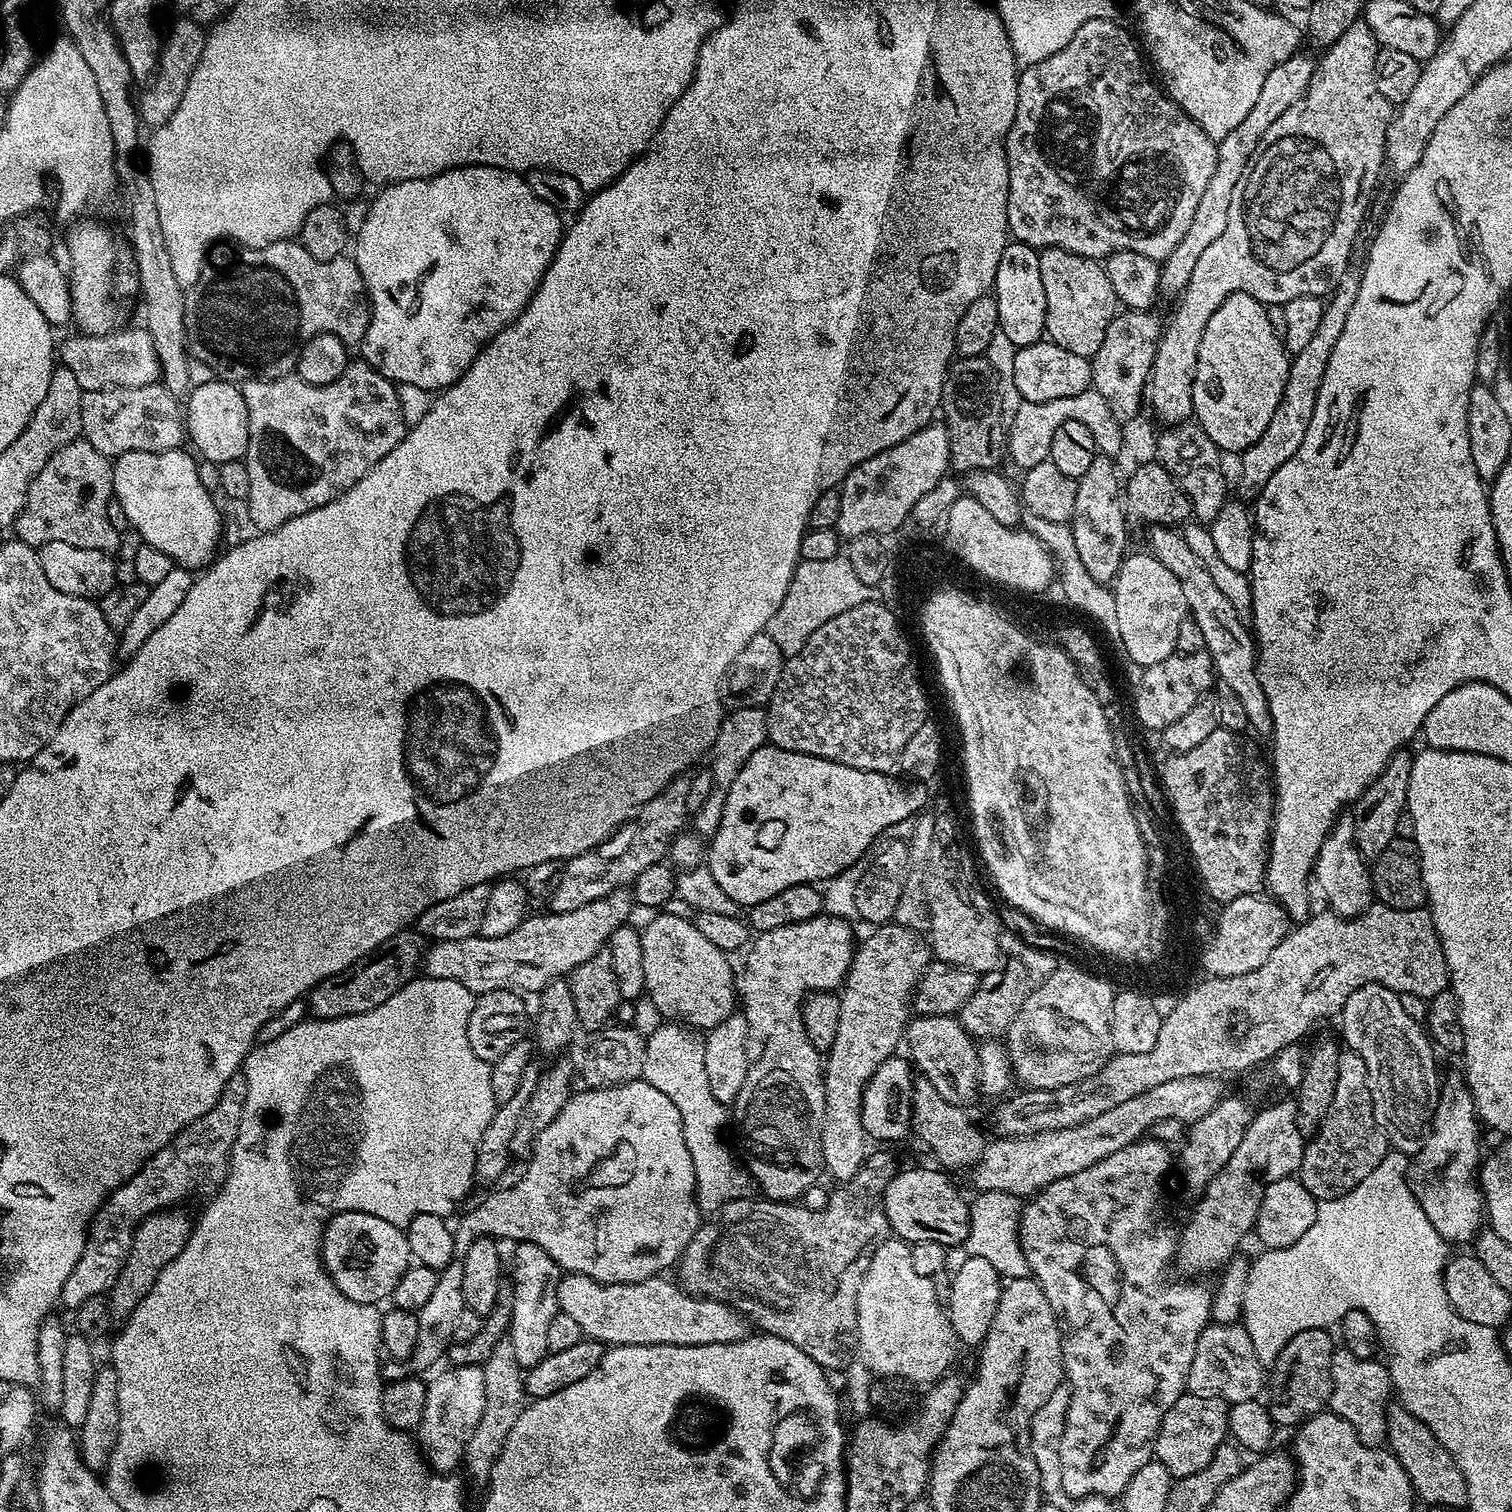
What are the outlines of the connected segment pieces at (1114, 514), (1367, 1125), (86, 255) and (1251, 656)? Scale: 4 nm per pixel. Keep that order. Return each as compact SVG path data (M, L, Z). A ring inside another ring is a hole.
M1098 454L1086 474L1076 481L1078 495L1074 497L1074 514L1070 525L1078 555L1086 570L1100 585L1115 580L1122 566L1128 548L1128 524L1130 516L1126 511L1126 492L1122 487L1122 476L1116 473L1113 457Z
M1341 1051L1334 1102L1330 1102L1316 1135L1304 1145L1298 1178L1316 1201L1337 1200L1368 1177L1389 1150L1388 1135L1374 1118L1366 1062L1356 1052Z
M92 218L73 223L68 236L66 271L72 286L72 319L83 335L104 336L125 323L124 300L139 293L140 282L131 247L125 241L123 244L106 225L88 219Z
M1153 525L1150 532L1152 532L1151 555L1158 558L1178 578L1190 618L1201 627L1205 651L1212 656L1215 675L1219 683L1230 686L1230 689L1237 694L1243 709L1246 710L1248 728L1264 738L1271 737L1270 702L1266 698L1266 690L1262 690L1262 682L1256 672L1258 649L1253 633L1230 601L1219 592L1218 586L1210 577L1210 572L1195 557L1194 550L1187 545L1183 533L1167 525Z

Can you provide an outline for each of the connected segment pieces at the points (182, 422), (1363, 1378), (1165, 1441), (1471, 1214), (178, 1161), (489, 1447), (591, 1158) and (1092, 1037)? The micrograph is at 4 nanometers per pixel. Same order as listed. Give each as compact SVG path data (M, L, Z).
M163 383L134 386L133 388L103 388L85 392L80 403L80 430L82 438L98 450L98 454L115 458L127 452L174 452L186 444L186 416L177 397L164 388Z
M1343 1346L1337 1347L1332 1356L1332 1396L1328 1399L1330 1411L1350 1422L1360 1437L1373 1446L1383 1445L1388 1435L1388 1392L1393 1391L1387 1367L1378 1361L1358 1358L1358 1354L1350 1354Z
M1185 1394L1166 1410L1166 1418L1162 1418L1162 1426L1158 1430L1155 1459L1161 1464L1173 1478L1198 1474L1214 1458L1216 1447L1225 1443L1229 1435L1228 1409L1230 1405L1223 1396L1193 1396Z
M1459 1071L1456 1072L1445 1075L1428 1138L1409 1165L1409 1183L1416 1200L1430 1218L1431 1225L1450 1244L1471 1243L1484 1220L1483 1193L1478 1183L1482 1160L1480 1122L1467 1081Z
M243 1071L235 1072L226 1082L218 1102L202 1114L186 1130L182 1130L158 1154L154 1154L122 1186L118 1186L100 1205L88 1226L88 1237L82 1254L66 1282L62 1286L60 1300L69 1310L75 1310L86 1298L104 1296L114 1286L114 1278L130 1254L130 1242L136 1227L147 1216L171 1209L192 1187L212 1194L224 1183L228 1174L228 1159L234 1142L240 1133L242 1110L246 1106L246 1078Z
M505 1338L494 1346L490 1358L482 1365L486 1378L486 1407L482 1409L482 1418L478 1418L478 1426L474 1426L474 1434L470 1434L470 1442L464 1448L462 1468L465 1468L480 1486L487 1485L488 1477L492 1475L492 1468L500 1451L504 1448L506 1438L510 1438L510 1430L514 1430L514 1422L523 1414L526 1407L526 1393L524 1390L525 1369L520 1367L514 1346Z
M643 1078L613 1088L573 1091L572 1095L568 1097L566 1106L562 1106L562 1110L558 1110L558 1118L554 1118L554 1122L550 1122L550 1126L546 1126L546 1130L542 1134L538 1134L532 1147L532 1155L527 1157L526 1164L528 1164L528 1173L513 1188L504 1188L501 1192L490 1193L477 1206L476 1212L465 1214L464 1222L472 1227L471 1235L473 1237L491 1236L499 1238L501 1241L512 1240L511 1242L542 1246L542 1250L546 1250L546 1254L550 1254L550 1258L554 1258L556 1265L565 1273L577 1272L603 1284L629 1284L630 1282L649 1280L652 1276L667 1273L667 1268L671 1264L673 1267L679 1261L690 1238L694 1238L694 1234L702 1223L700 1205L697 1204L694 1195L696 1175L692 1169L692 1159L686 1150L684 1127L682 1118L678 1114L678 1106L674 1106L674 1102L670 1102L670 1098L666 1098L666 1094L654 1090L654 1086L647 1084Z
M1057 967L1046 982L1042 982L1028 995L1022 1004L1022 1010L1010 1022L1006 1033L1008 1060L1012 1063L1012 1075L1020 1080L1025 1089L1061 1088L1079 1080L1090 1078L1098 1072L1107 1060L1114 1055L1112 1035L1110 1034L1110 1014L1112 1013L1112 998L1114 988L1111 988L1100 976L1091 976L1080 968Z

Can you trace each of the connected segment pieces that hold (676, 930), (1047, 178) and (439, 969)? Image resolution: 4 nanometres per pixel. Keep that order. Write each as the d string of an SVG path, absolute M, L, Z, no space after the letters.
M656 914L652 921L649 922L645 928L642 928L640 932L640 945L642 946L642 970L644 971L644 991L646 993L647 999L652 999L652 1004L657 1008L658 1011L664 1015L663 1019L668 1022L675 1022L681 1026L687 1026L692 1030L711 1030L714 1026L718 1026L722 1021L724 1021L727 1016L732 1015L733 1012L737 1011L738 1008L738 980L734 975L732 976L732 964L730 961L729 953L723 952L718 946L714 946L712 942L709 941L699 931L695 928L693 921L686 918L683 920L680 916L658 916L662 914Z
M1102 18L1086 22L1077 30L1074 38L1070 38L1070 42L1058 50L1058 54L1050 54L1050 58L1042 62L1027 65L1019 73L1018 106L1008 137L1004 139L1008 159L1008 231L1013 241L1028 244L1037 250L1065 248L1079 256L1098 261L1103 261L1113 252L1134 250L1138 254L1146 254L1146 258L1162 262L1190 230L1198 202L1210 182L1210 174L1214 174L1217 141L1211 140L1206 130L1190 119L1155 79L1152 81L1144 77L1145 61L1137 37L1132 37L1122 25L1116 23L1115 19Z
M627 887L615 888L602 898L594 898L594 902L586 902L586 906L578 906L578 910L549 911L548 916L529 915L518 926L518 930L510 930L510 934L502 934L502 938L486 938L477 934L461 940L437 940L422 957L422 972L424 976L462 982L462 986L466 986L474 994L500 994L505 990L521 994L539 994L547 984L567 977L575 968L582 966L586 958L594 958L594 954L601 952L607 945L610 934L629 923L628 915L631 914L632 908L634 909L633 893Z

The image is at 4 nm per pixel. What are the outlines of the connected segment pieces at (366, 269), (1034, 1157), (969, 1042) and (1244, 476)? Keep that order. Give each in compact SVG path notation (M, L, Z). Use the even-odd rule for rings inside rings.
M471 164L465 168L452 168L449 172L437 172L425 180L400 180L379 189L376 201L368 208L364 221L360 224L360 233L355 233L354 259L358 270L368 287L368 303L372 320L364 335L364 343L359 345L358 352L378 374L385 376L393 384L409 384L422 386L430 393L443 390L452 385L463 372L474 362L474 358L483 350L489 340L494 339L504 328L514 324L532 296L538 290L546 270L552 265L560 240L564 237L566 224L561 213L550 206L550 202L542 202L534 190L530 190L527 179L519 172L507 172L505 168L494 166L478 166Z
M1195 1076L1194 1078L1174 1078L1164 1082L1162 1086L1154 1086L1154 1090L1146 1090L1146 1094L1138 1094L1138 1098L1129 1098L1126 1102L1114 1106L1114 1110L1106 1110L1106 1114L1098 1114L1098 1118L1090 1118L1090 1122L1082 1122L1078 1126L1070 1126L1066 1130L1046 1130L1033 1136L1015 1138L996 1138L996 1141L985 1143L982 1158L971 1169L972 1184L977 1193L1005 1192L1008 1196L1031 1198L1046 1186L1050 1186L1058 1178L1073 1176L1083 1170L1102 1162L1102 1158L1110 1158L1118 1150L1130 1146L1141 1139L1152 1125L1162 1123L1166 1119L1180 1119L1185 1126L1190 1126L1198 1118L1210 1114L1222 1099L1221 1081L1214 1076Z
M916 1016L909 1019L906 1029L906 1048L907 1044L912 1051L911 1063L918 1069L919 1075L928 1080L930 1086L934 1086L934 1090L938 1090L938 1094L946 1098L946 1102L968 1106L976 1095L978 1097L981 1095L980 1063L978 1062L980 1050L977 1041L960 1025L956 1016Z
M1349 274L1338 282L1338 286L1327 297L1322 322L1318 322L1318 330L1314 330L1314 338L1302 350L1291 357L1286 378L1286 390L1282 390L1282 402L1278 402L1278 410L1270 417L1270 423L1262 433L1262 438L1254 442L1239 457L1240 480L1248 488L1259 490L1266 482L1270 482L1270 474L1286 462L1286 458L1294 458L1298 454L1298 446L1302 446L1302 438L1306 438L1306 426L1310 426L1310 418L1314 418L1314 406L1320 397L1320 387L1328 375L1330 354L1334 354L1334 346L1346 330L1346 318L1350 318L1350 310L1354 307L1354 298L1358 298L1360 277Z

